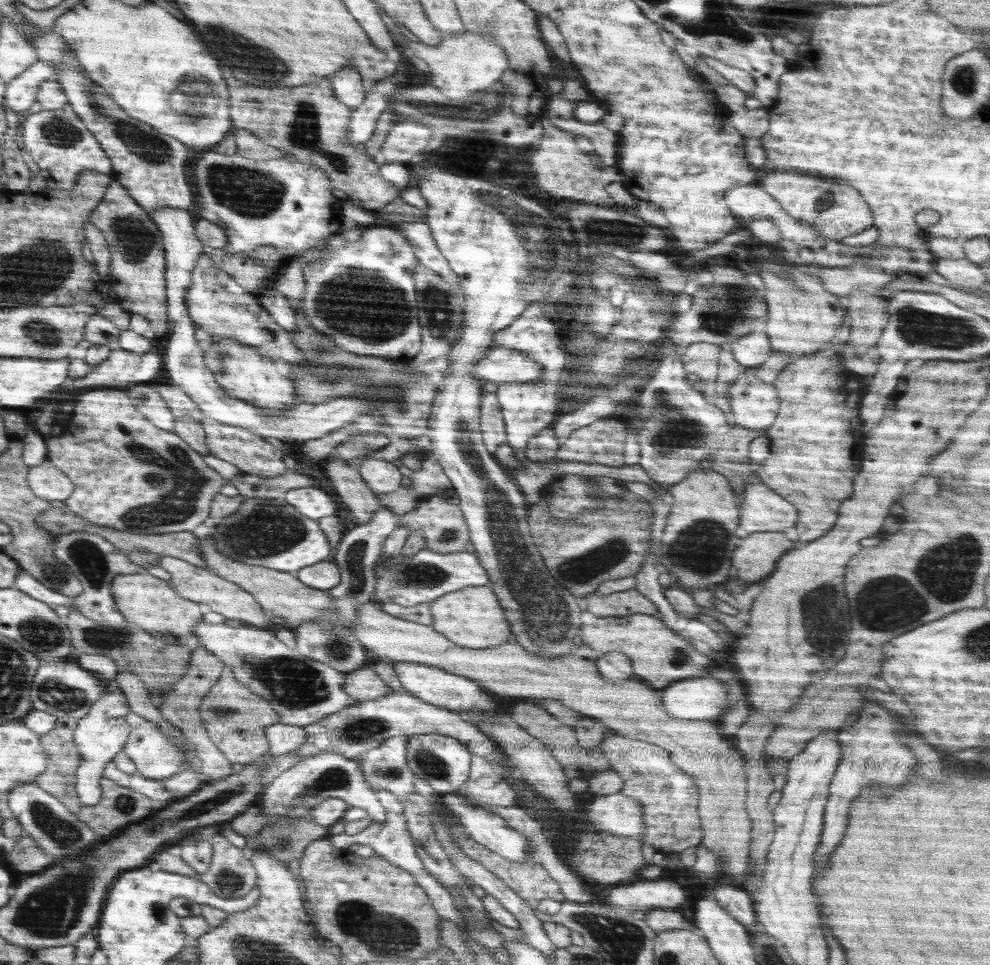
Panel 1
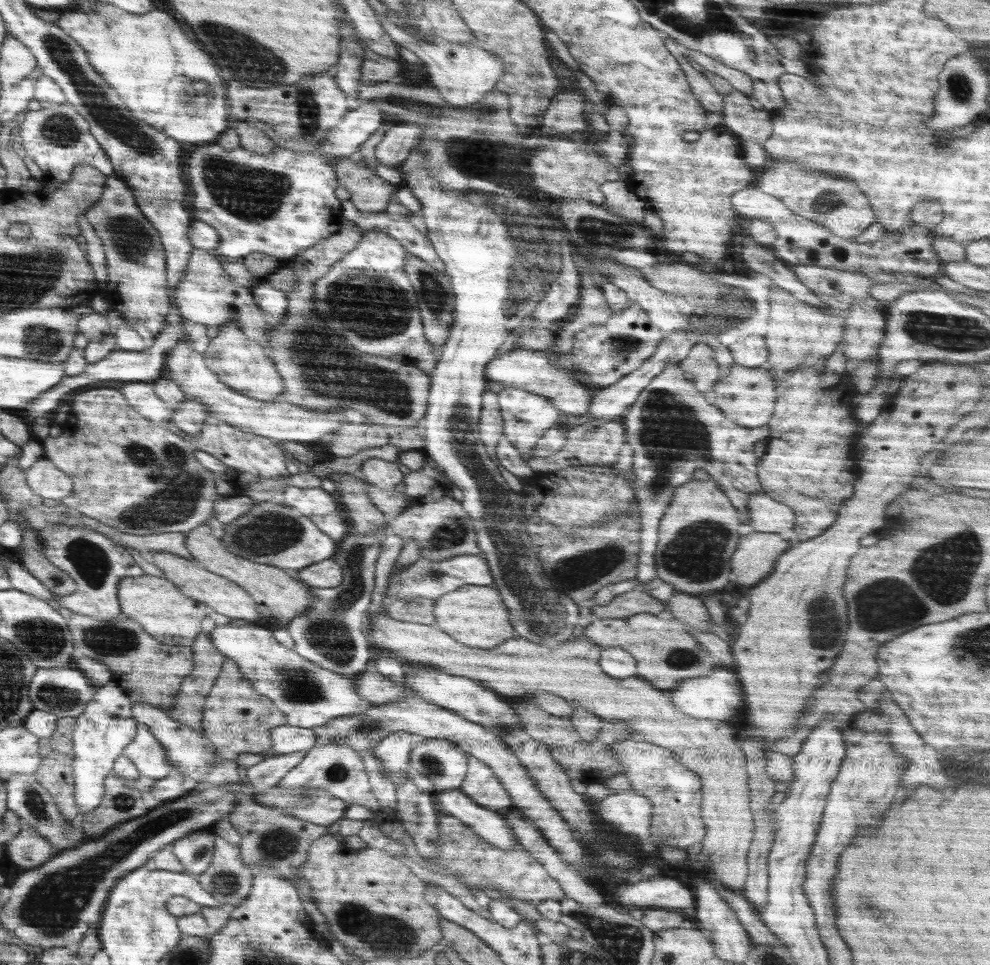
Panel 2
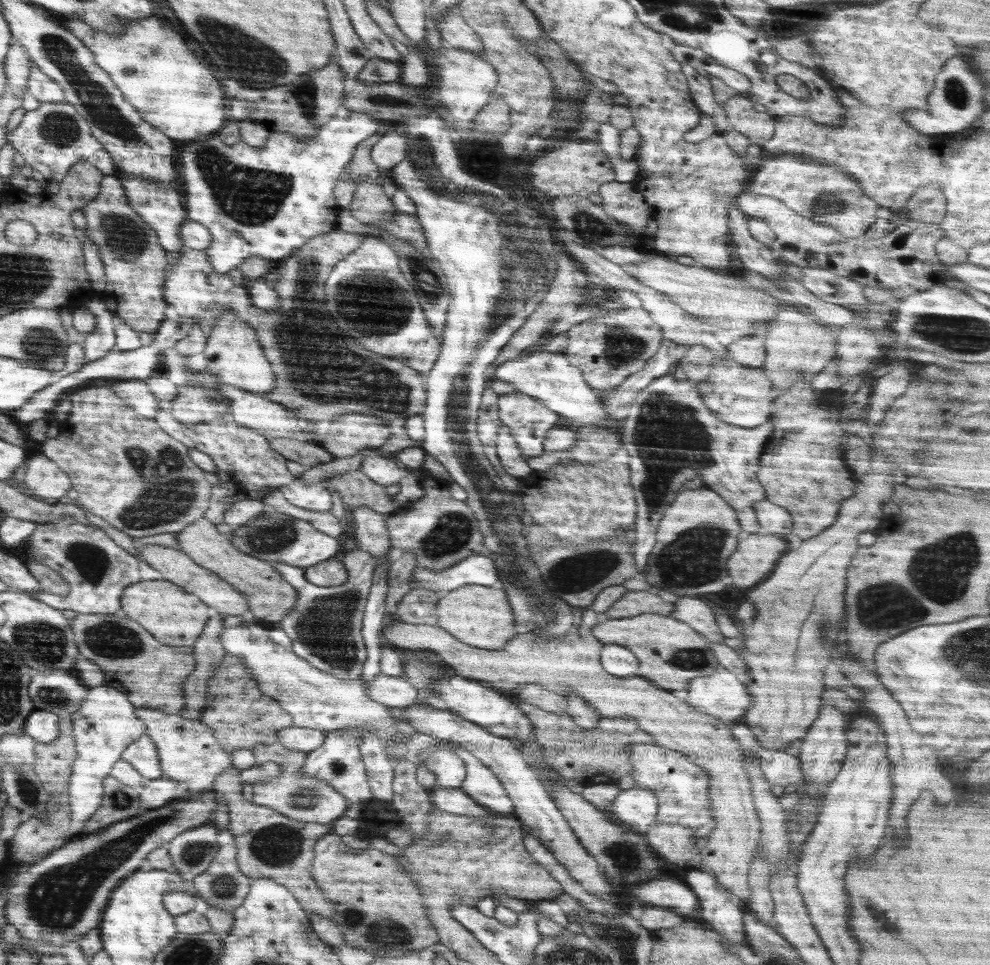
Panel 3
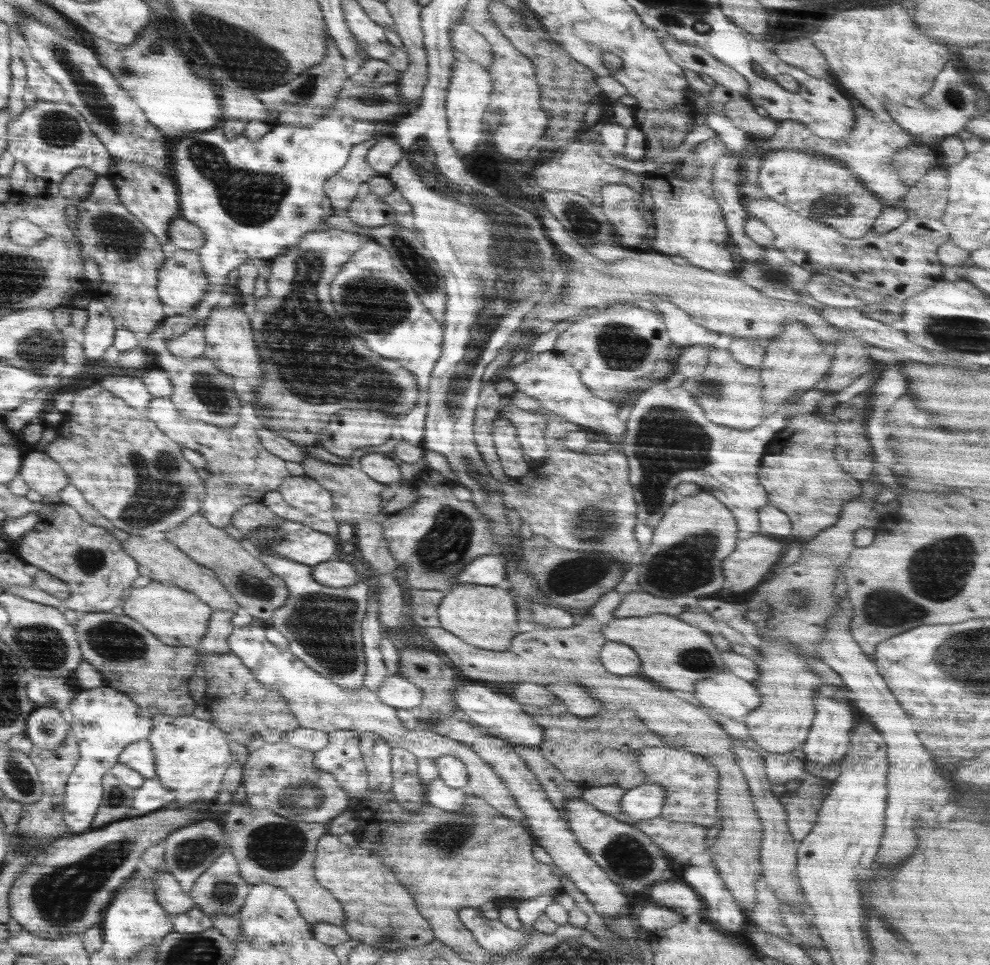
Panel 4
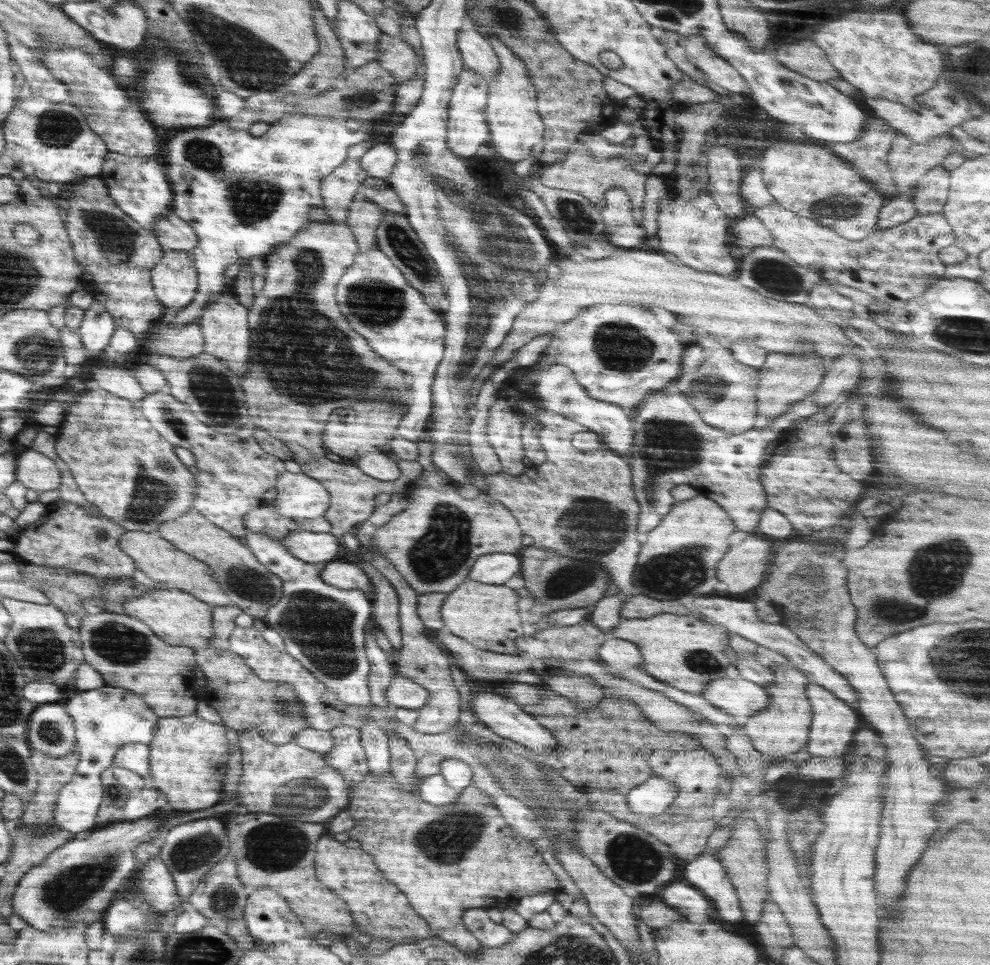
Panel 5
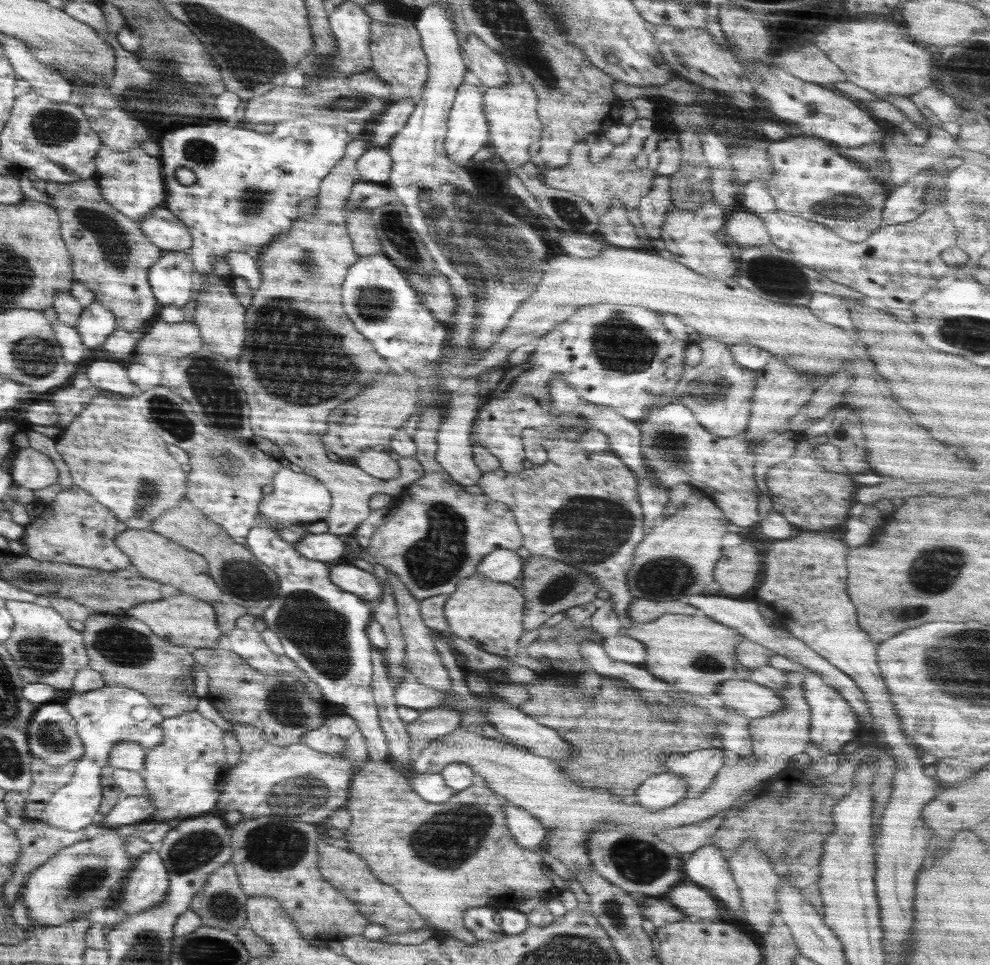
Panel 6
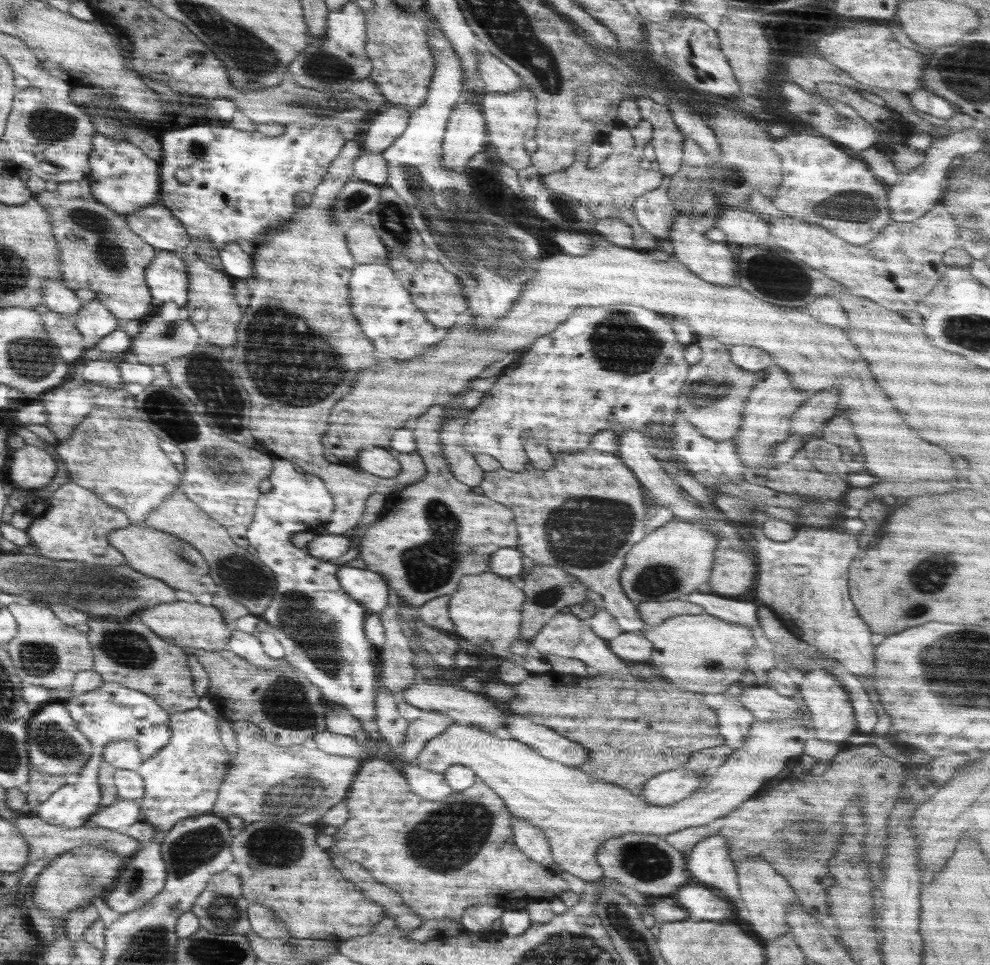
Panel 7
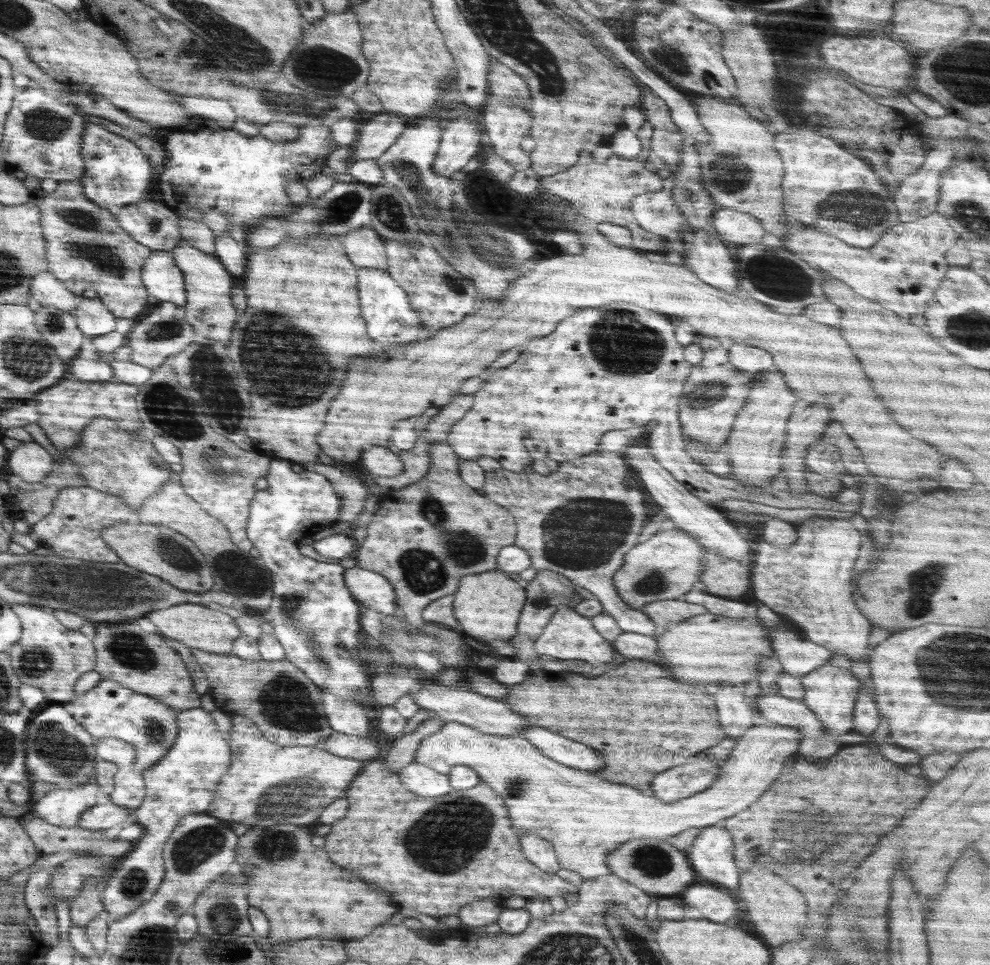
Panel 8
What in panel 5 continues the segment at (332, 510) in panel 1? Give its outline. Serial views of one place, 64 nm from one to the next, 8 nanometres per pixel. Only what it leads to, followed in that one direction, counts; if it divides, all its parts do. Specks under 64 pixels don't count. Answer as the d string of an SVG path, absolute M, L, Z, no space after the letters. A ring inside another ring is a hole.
M284 472L277 477L271 507L284 518L317 518L330 508L330 493L310 476Z

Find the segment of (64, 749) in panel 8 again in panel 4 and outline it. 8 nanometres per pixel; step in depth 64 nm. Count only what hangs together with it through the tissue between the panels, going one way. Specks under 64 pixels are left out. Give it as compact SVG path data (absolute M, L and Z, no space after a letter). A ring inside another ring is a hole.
M38 708L38 712L30 715L24 735L30 738L33 746L50 750L57 748L66 740L69 729L66 714L60 714L56 708Z

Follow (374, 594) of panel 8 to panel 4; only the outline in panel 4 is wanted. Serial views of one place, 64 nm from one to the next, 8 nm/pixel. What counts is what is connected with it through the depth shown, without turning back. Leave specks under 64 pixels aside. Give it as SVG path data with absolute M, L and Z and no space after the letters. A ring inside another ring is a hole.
M331 559L313 567L314 580L334 588L344 588L360 582L360 573L352 563Z

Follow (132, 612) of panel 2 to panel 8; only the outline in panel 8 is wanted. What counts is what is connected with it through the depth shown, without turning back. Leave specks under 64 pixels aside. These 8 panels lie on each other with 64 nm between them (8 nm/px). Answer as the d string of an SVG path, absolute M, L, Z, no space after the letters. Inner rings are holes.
M176 604L176 606L164 608L164 610L151 612L146 618L156 626L162 636L178 640L192 649L214 654L231 653L234 640L243 635L235 620L230 616L227 616L223 611L200 604Z

